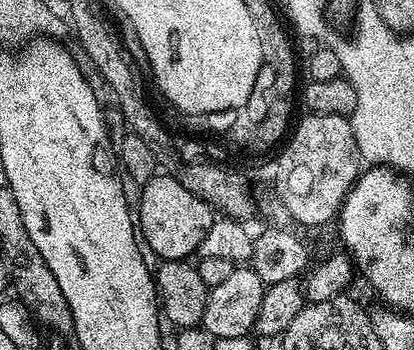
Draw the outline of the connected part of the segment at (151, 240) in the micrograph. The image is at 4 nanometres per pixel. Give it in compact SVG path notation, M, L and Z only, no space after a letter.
M163 172L156 173L155 177L142 183L140 190L143 191L139 194L139 210L137 206L137 230L145 243L146 249L148 251L151 249L159 260L180 261L190 259L190 254L194 255L198 251L201 240L205 240L205 232L209 232L211 227L213 221L213 215L211 215L212 203L193 192L189 192L189 188L185 188L185 184L181 184L178 177L171 175L170 178Z

